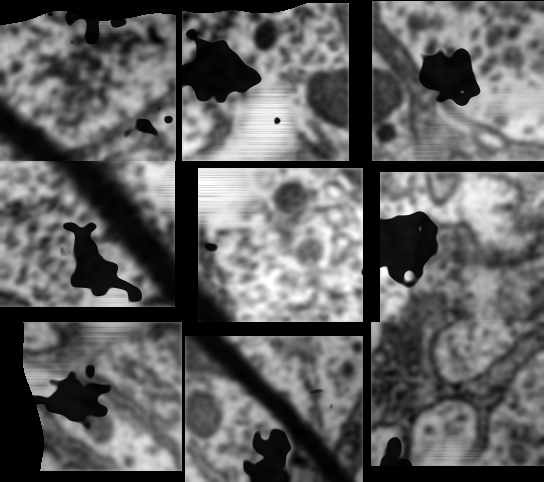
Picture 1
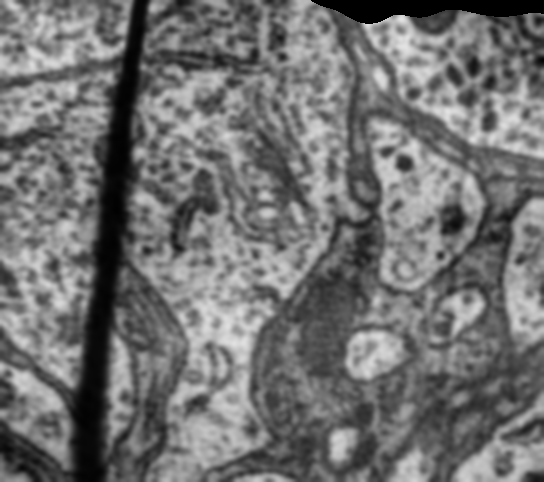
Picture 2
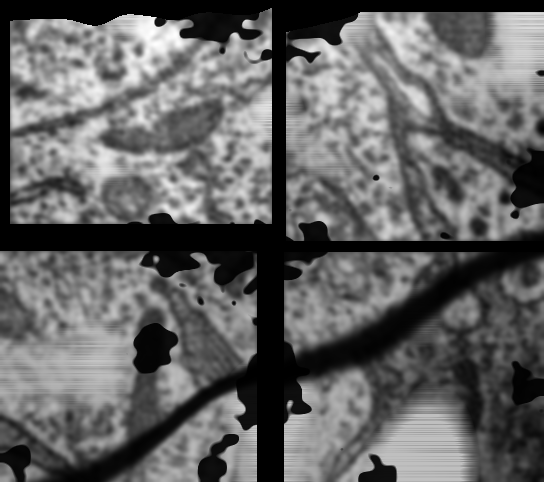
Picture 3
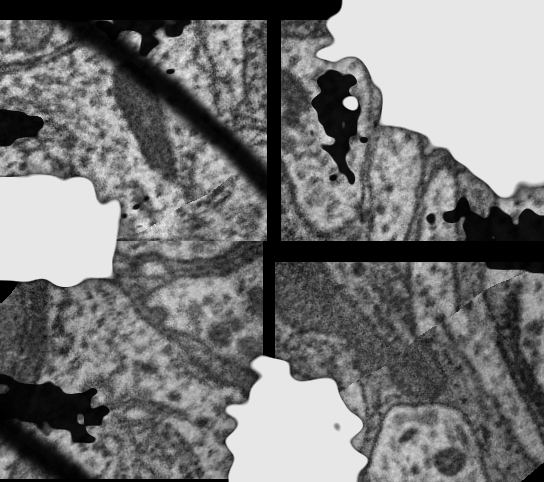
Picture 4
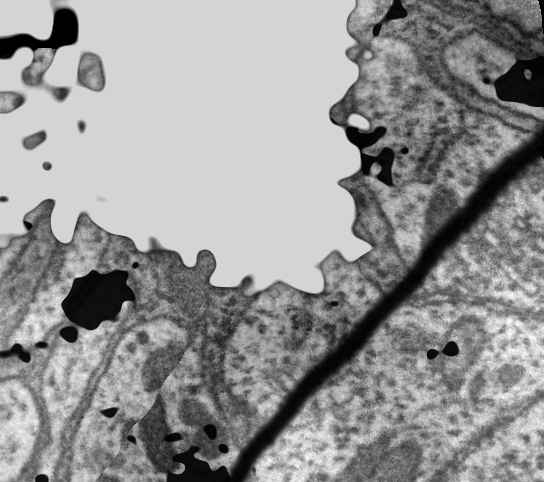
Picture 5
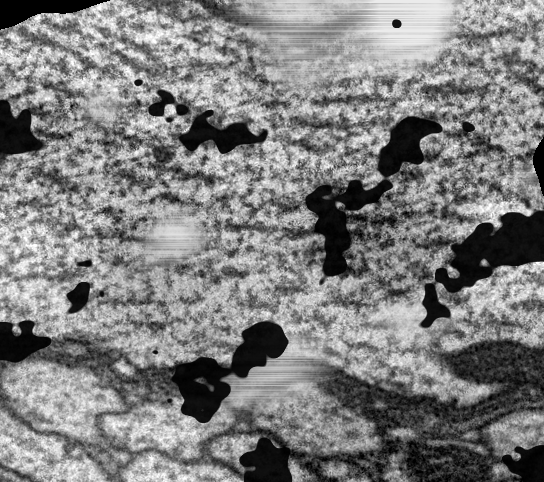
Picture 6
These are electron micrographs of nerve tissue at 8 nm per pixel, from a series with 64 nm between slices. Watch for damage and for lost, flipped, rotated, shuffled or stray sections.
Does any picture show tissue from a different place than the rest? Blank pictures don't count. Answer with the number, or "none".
6

